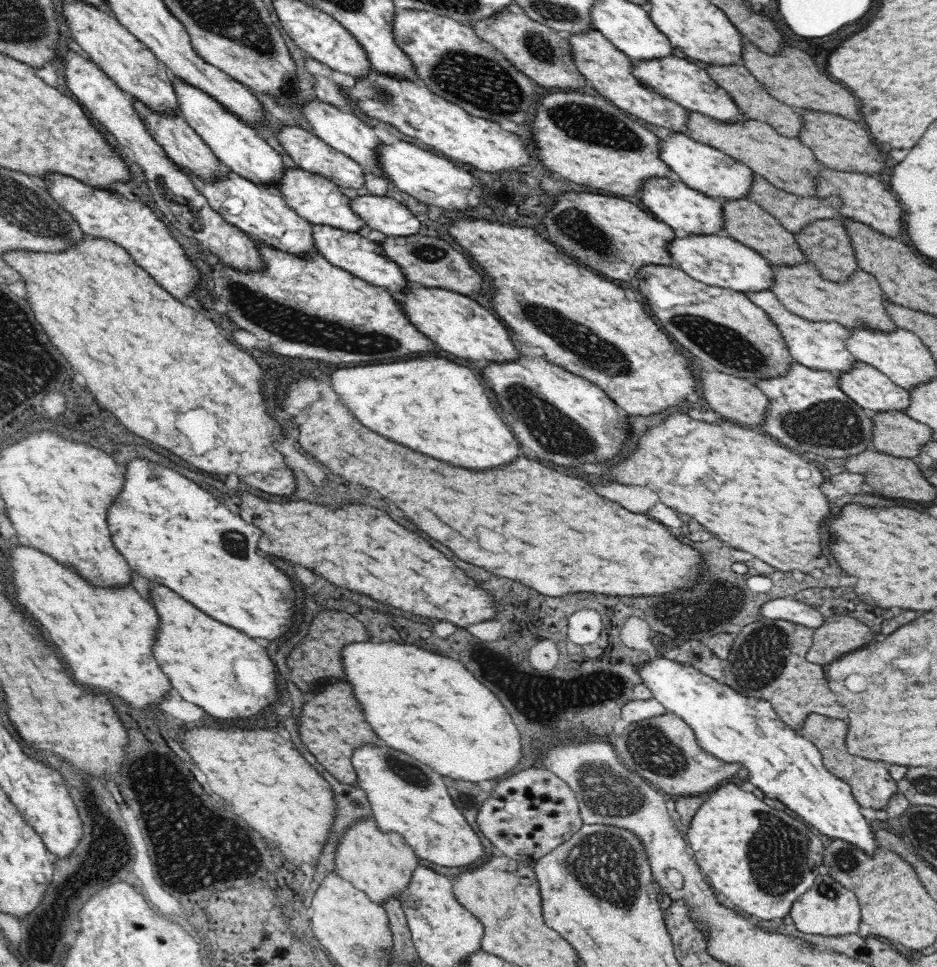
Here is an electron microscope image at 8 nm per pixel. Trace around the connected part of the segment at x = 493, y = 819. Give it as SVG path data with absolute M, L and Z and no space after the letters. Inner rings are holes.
M535 766L496 781L491 796L476 806L475 820L482 834L512 860L534 864L582 828L574 791L553 772Z

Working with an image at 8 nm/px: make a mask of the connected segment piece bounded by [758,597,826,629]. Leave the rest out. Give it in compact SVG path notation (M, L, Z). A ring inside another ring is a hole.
M787 597L768 600L759 610L760 618L787 620L813 629L818 628L826 617L810 605Z

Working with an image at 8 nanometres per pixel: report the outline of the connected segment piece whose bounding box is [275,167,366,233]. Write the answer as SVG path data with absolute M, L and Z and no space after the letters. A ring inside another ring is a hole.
M286 167L275 188L283 196L286 205L308 222L354 233L358 233L366 226L365 222L356 213L352 212L350 199L340 191L339 186L320 175L308 172L300 167Z

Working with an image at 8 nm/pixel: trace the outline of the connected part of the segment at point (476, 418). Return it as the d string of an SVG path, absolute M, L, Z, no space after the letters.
M422 356L422 358L404 360L404 362L392 362L392 364L340 368L330 374L330 384L362 424L416 452L422 452L432 458L438 458L456 466L464 466L470 470L496 468L520 456L518 442L510 434L510 428L500 420L498 412L492 408L492 402L486 396L474 372L466 366L458 366L440 356Z

